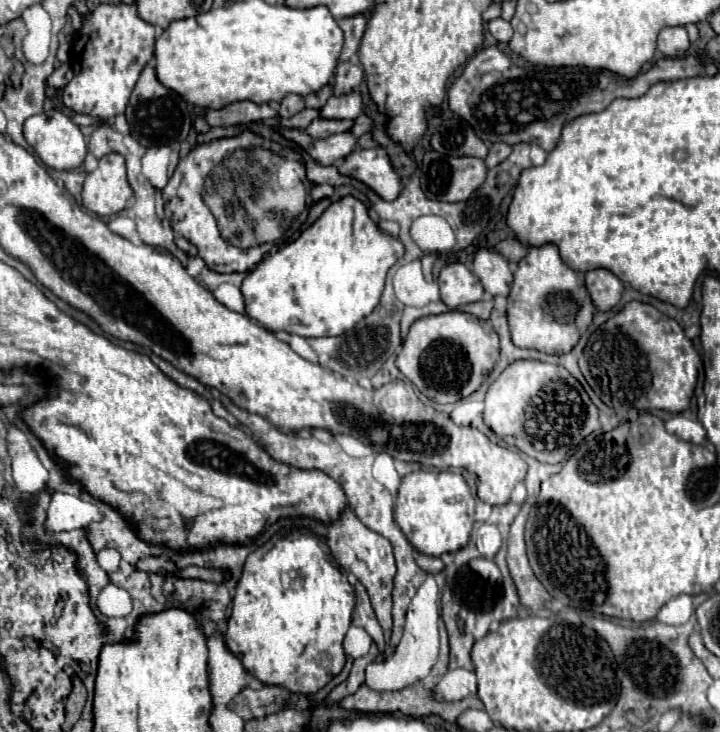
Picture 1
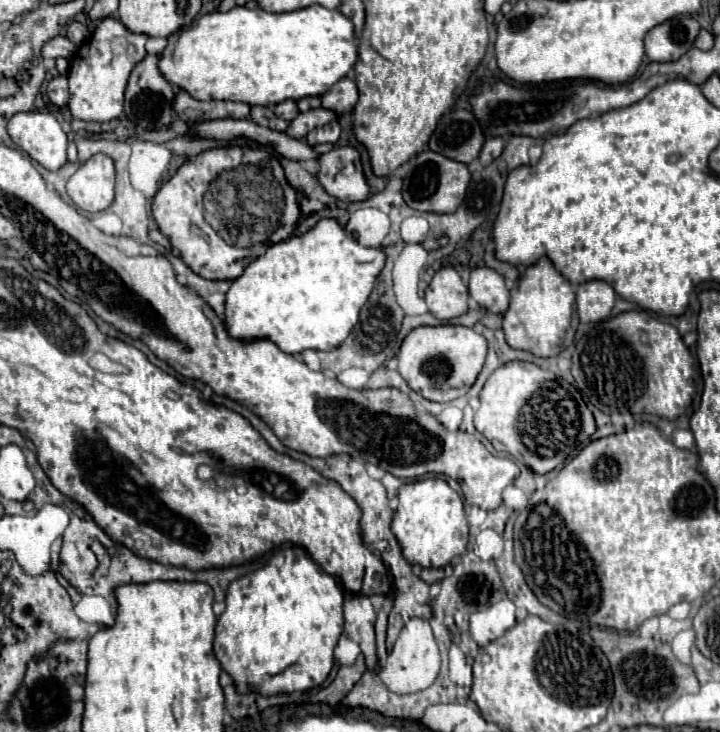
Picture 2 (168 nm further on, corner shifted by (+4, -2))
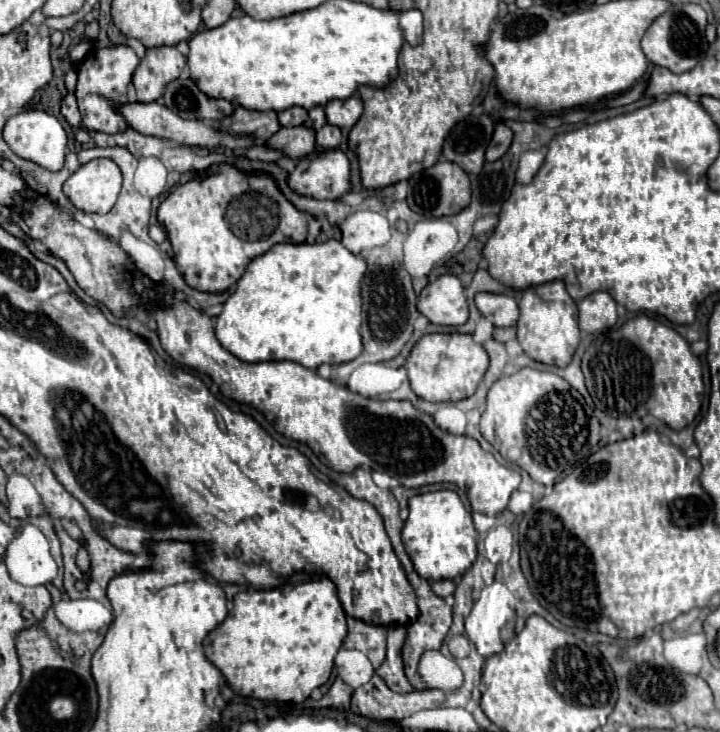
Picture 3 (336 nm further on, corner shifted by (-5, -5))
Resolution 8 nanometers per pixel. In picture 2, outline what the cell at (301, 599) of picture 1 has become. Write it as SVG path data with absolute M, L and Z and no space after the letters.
M284 545L256 571L232 581L226 591L226 611L216 623L214 657L232 675L240 693L296 693L320 687L334 665L334 647L342 635L344 591L336 577L322 575L320 565L300 547Z

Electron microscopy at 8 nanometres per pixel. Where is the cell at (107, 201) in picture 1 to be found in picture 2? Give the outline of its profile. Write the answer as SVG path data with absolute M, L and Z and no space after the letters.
M98 153L78 167L68 179L66 189L76 207L98 213L108 209L114 201L114 177L114 161L108 155Z

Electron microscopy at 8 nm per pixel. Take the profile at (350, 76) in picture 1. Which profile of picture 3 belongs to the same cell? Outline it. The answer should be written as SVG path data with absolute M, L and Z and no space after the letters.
M357 94L347 98L347 100L331 100L325 106L327 122L333 126L339 126L341 130L353 128L353 124L359 120L361 112L363 112L363 104L361 104L361 98Z

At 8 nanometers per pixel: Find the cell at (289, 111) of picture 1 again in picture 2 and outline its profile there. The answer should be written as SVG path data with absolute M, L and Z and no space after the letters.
M282 101L282 103L278 103L276 105L276 115L278 117L282 117L282 119L286 119L286 121L292 121L296 115L298 115L298 107L296 107L296 101Z

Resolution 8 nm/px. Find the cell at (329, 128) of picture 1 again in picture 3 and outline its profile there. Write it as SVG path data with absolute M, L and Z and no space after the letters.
M325 124L317 134L317 144L321 148L337 148L339 142L341 142L341 130L337 126L331 126L331 124Z

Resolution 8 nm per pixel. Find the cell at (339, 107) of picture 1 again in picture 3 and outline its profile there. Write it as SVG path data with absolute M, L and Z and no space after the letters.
M305 126L281 128L265 142L265 146L283 152L291 160L301 160L301 156L307 156L315 150L315 132Z

